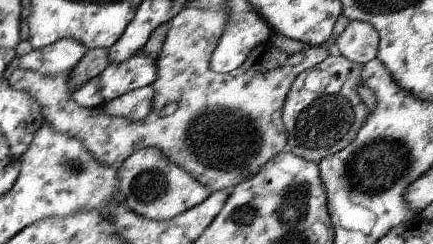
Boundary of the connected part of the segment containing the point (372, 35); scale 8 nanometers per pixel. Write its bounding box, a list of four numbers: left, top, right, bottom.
[334,21,379,65]

